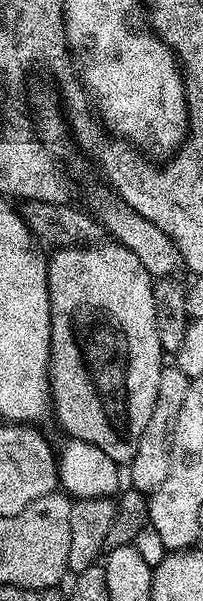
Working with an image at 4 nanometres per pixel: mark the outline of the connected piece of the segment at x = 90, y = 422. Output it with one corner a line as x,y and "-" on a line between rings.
115,240
107,241
60,246
48,258
48,388
55,419
67,435
110,456
118,464
127,464
134,452
138,452
138,440
146,432
146,423
154,412
158,376
166,354
158,340
152,275
142,268
142,260
130,248

